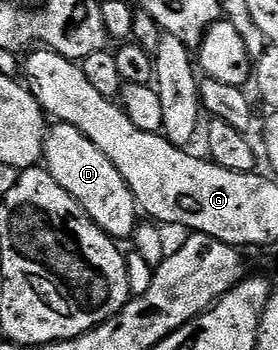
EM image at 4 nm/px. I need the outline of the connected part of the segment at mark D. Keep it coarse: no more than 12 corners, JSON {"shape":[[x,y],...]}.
{"shape":[[71,125],[46,135],[45,169],[109,238],[133,239],[138,202]]}

